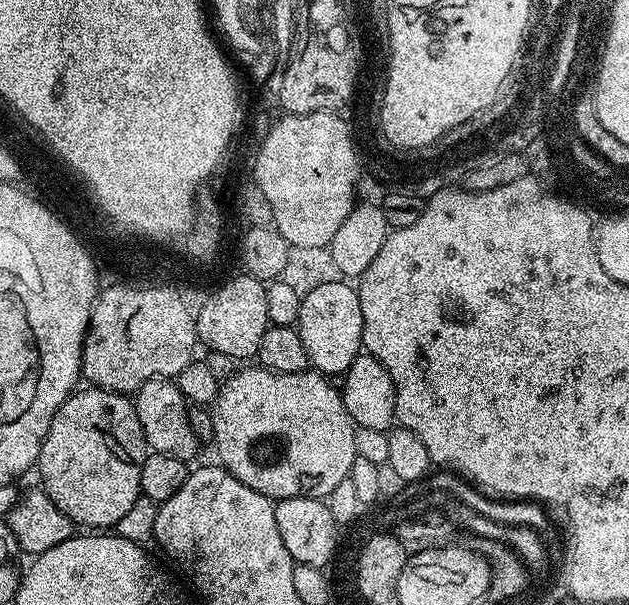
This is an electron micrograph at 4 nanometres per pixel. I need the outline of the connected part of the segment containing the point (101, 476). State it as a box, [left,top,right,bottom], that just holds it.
[35,386,151,530]

